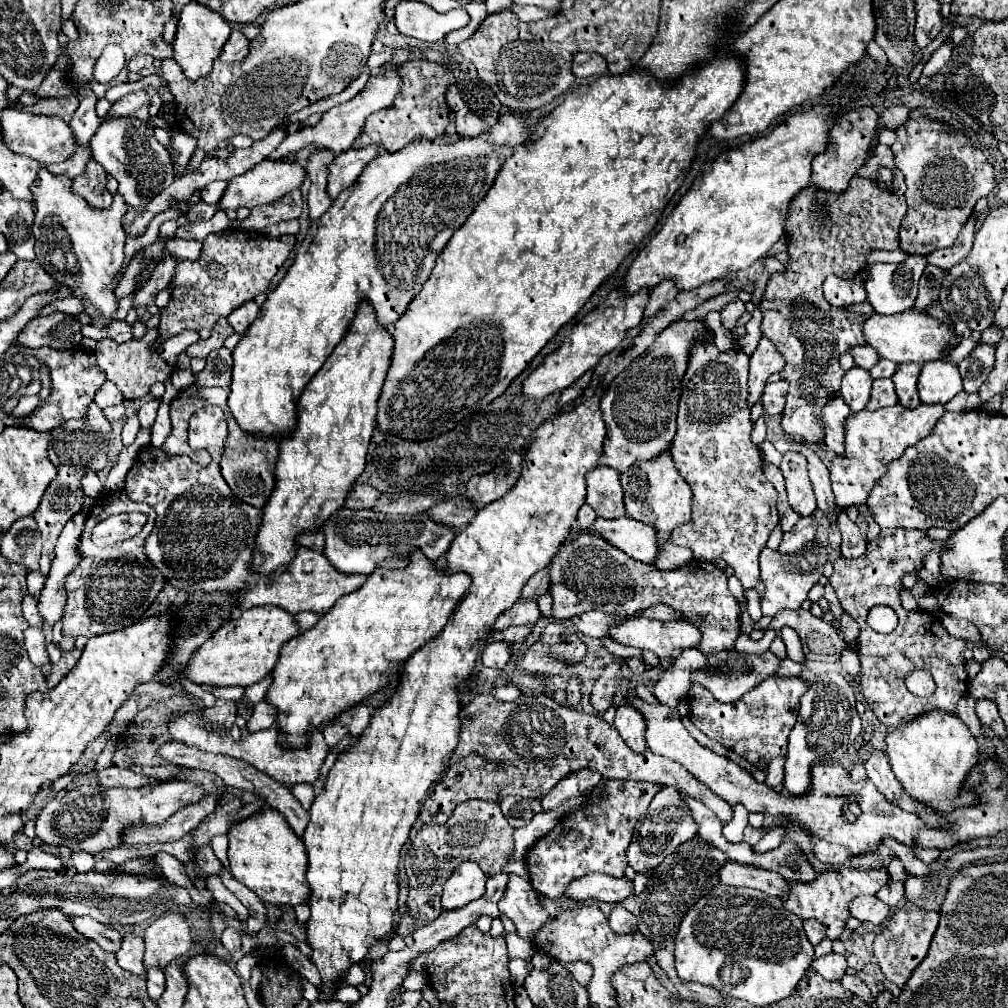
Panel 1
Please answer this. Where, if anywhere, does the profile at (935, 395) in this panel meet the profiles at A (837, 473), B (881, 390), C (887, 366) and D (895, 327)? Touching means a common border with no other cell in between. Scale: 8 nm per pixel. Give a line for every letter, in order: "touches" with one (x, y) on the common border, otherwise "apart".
A: touches (932, 403)
B: apart
C: apart
D: touches (934, 360)

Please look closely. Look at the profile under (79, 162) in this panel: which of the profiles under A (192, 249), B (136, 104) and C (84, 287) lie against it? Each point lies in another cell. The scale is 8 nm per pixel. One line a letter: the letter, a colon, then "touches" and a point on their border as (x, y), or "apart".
A: apart
B: apart
C: touches (57, 174)

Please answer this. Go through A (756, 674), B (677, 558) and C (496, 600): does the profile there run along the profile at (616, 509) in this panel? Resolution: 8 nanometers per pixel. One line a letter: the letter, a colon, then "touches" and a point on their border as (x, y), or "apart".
A: apart
B: apart
C: touches (585, 481)

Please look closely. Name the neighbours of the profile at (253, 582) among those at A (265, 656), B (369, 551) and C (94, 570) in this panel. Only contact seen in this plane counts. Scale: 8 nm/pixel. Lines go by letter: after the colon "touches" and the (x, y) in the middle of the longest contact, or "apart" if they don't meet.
A: touches (270, 606)
B: touches (339, 569)
C: touches (148, 536)

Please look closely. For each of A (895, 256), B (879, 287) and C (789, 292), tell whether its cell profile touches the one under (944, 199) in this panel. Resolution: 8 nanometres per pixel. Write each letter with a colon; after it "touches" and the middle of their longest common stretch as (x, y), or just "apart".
A: touches (904, 251)
B: touches (917, 254)
C: touches (901, 221)

